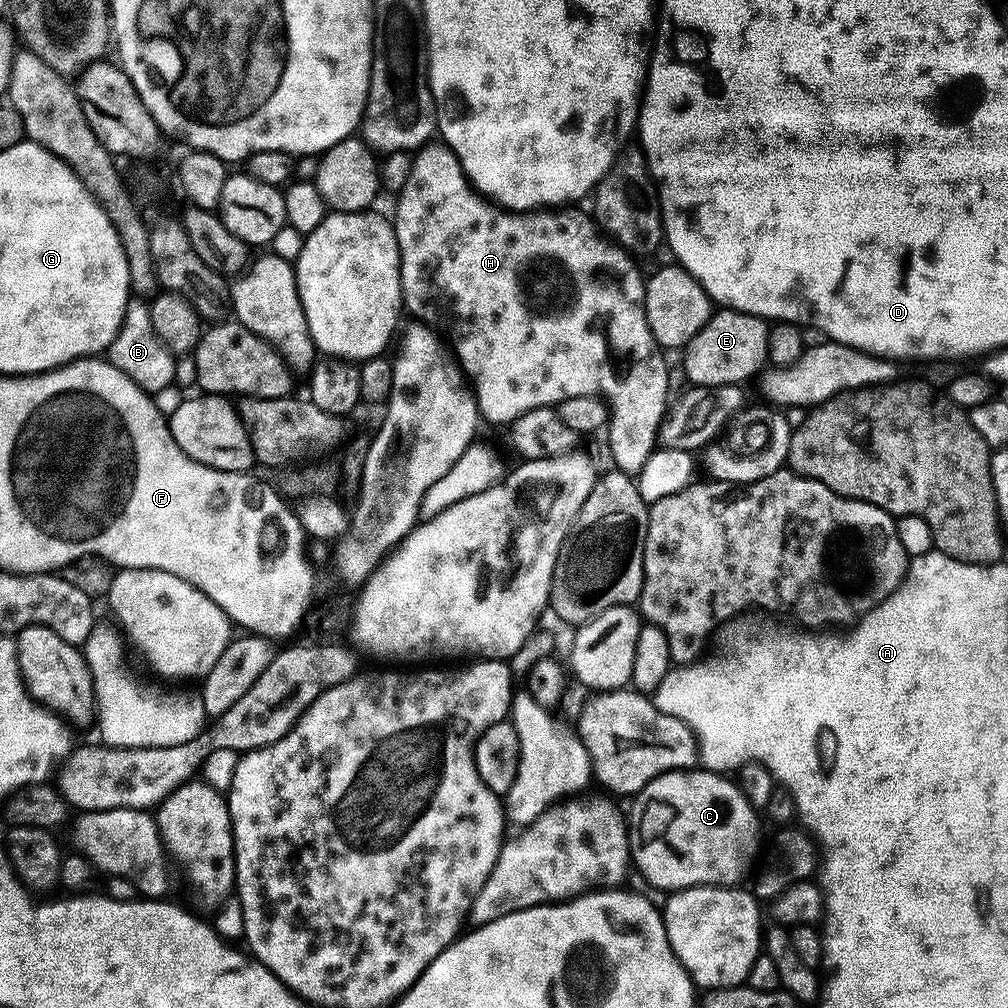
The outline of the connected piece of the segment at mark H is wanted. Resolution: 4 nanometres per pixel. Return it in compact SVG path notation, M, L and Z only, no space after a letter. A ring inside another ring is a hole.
M440 142L429 143L415 153L410 178L406 178L404 187L399 189L398 196L400 201L396 204L394 227L396 240L400 243L400 291L403 307L407 311L409 308L416 315L414 317L419 323L427 325L428 328L444 336L448 335L447 343L450 348L452 343L451 351L463 375L470 381L479 415L484 420L486 418L496 424L508 426L519 416L535 408L558 406L567 396L603 398L610 405L610 412L616 415L616 424L620 424L616 432L624 432L628 424L644 424L644 420L656 420L656 416L665 419L666 405L669 403L668 376L660 372L664 368L663 362L652 360L652 355L658 352L658 345L650 334L650 326L644 317L645 277L643 275L640 277L639 272L631 264L633 261L629 253L623 248L613 246L611 243L603 244L596 237L597 227L589 217L588 221L586 217L572 212L576 210L513 212L487 202L474 191L468 177L464 175L464 167L455 152Z

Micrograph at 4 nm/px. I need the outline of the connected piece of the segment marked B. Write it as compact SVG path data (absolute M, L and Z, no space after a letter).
M144 298L129 299L118 334L106 349L106 359L109 364L122 370L122 374L126 374L126 378L130 378L130 382L137 384L143 392L154 394L177 379L177 357L164 345L162 338L158 338L154 322L150 322L148 305L149 301Z

